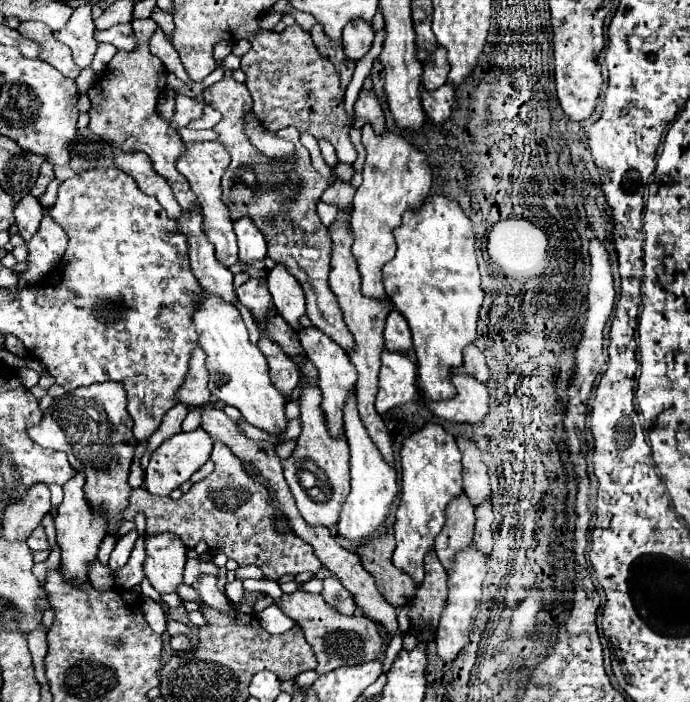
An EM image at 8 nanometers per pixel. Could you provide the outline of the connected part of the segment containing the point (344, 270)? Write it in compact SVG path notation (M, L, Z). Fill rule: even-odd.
M301 134L301 144L307 148L311 156L313 168L323 174L325 178L331 180L331 188L321 196L323 202L327 204L335 204L339 208L339 214L337 214L337 220L329 226L329 234L331 234L331 240L333 240L333 246L331 246L331 272L329 272L329 286L333 290L333 294L337 296L339 304L341 304L341 310L343 310L343 316L345 316L345 322L347 322L347 328L351 330L351 334L355 336L355 350L349 352L349 358L351 362L355 364L357 368L357 374L359 374L359 380L355 384L355 396L357 396L357 402L359 402L359 416L371 436L371 440L377 444L377 448L381 448L381 454L385 456L385 460L389 464L393 464L393 450L391 450L391 440L389 440L389 434L387 434L387 428L381 420L381 416L377 414L375 410L375 396L377 396L377 376L379 376L379 368L381 368L381 352L385 348L385 340L383 340L383 328L385 328L385 318L387 314L391 312L393 308L393 302L389 298L383 298L383 300L377 300L377 298L367 298L361 294L361 276L359 276L359 270L357 270L357 260L351 252L351 244L353 244L353 232L351 232L351 224L347 220L347 212L353 210L353 194L355 194L355 188L349 184L349 182L341 182L339 178L333 176L331 167L323 160L319 148L319 140L311 134Z

